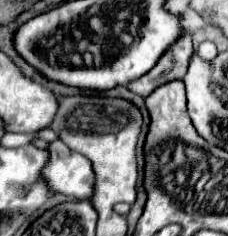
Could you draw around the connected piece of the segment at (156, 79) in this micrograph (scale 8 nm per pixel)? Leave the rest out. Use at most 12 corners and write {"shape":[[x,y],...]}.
{"shape":[[188,34],[128,88],[150,96],[158,86],[182,80],[188,72],[192,40]]}

